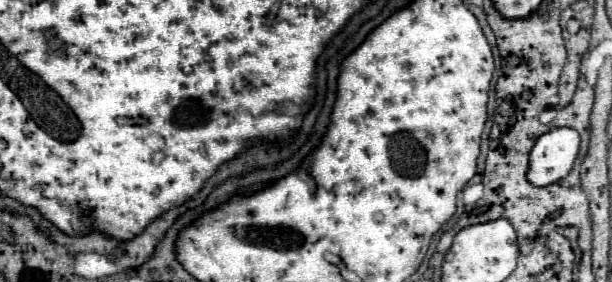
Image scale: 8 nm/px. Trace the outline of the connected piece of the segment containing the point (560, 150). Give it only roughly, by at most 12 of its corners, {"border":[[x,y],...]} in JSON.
{"border":[[554,128],[530,152],[528,180],[568,176],[580,150],[574,128]]}

